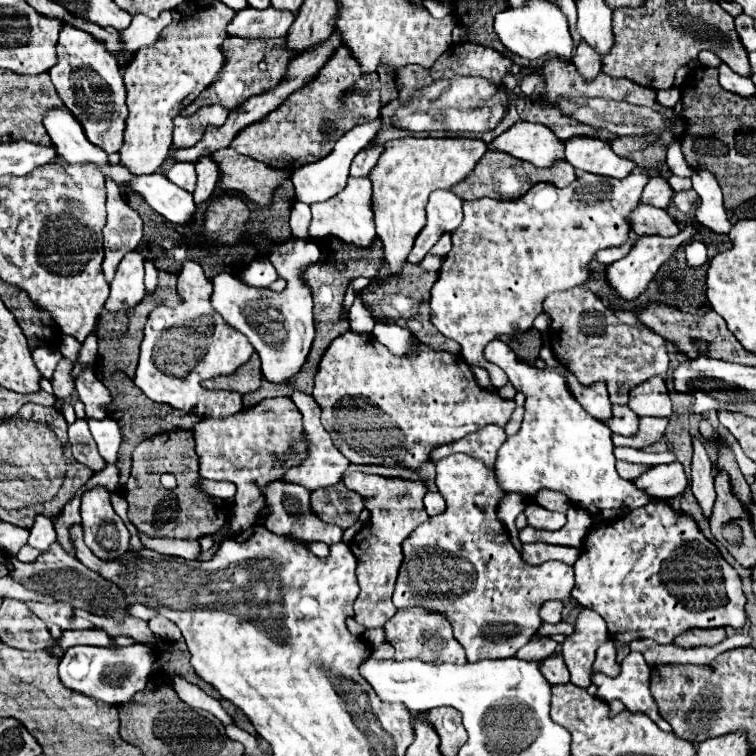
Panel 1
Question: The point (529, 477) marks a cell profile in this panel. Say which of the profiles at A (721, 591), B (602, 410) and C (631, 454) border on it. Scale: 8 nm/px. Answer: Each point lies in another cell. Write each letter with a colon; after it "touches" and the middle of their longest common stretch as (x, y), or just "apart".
A: touches (641, 506)
B: touches (581, 405)
C: touches (614, 454)

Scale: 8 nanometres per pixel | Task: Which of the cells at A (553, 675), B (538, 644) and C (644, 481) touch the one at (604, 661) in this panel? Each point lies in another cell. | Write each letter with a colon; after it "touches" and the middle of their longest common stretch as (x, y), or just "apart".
A: apart
B: apart
C: apart

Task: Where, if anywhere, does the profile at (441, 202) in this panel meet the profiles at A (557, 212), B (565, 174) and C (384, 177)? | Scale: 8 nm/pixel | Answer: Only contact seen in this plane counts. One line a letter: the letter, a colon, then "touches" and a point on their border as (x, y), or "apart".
A: touches (462, 217)
B: touches (455, 194)
C: touches (426, 219)

